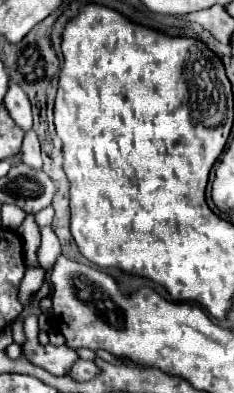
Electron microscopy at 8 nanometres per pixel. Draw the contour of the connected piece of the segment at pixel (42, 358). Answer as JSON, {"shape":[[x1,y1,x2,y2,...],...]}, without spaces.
{"shape":[[28,316,24,321,25,344,23,348,23,358,29,360,31,364,55,374,63,376,69,368,71,362,77,360,77,354,69,346,51,346,51,344,39,344,37,334,39,334,39,325,37,316]]}

